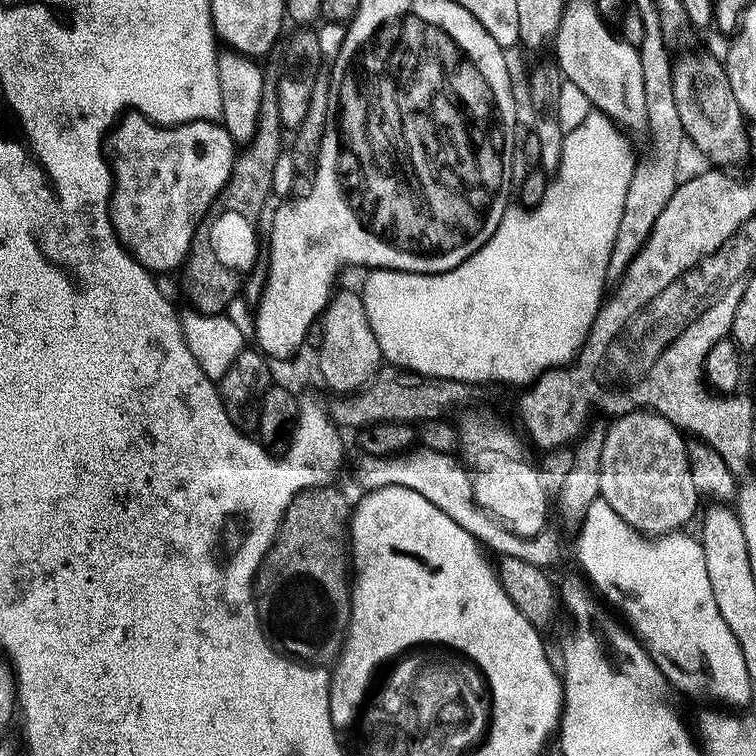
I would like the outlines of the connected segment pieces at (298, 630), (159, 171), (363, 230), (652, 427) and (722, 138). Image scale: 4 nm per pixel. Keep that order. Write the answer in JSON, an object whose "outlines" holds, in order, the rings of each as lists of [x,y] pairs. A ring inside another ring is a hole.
{"outlines":[[[[336,486],[308,488],[299,492],[286,510],[276,541],[270,546],[254,585],[256,610],[270,632],[272,627],[271,635],[276,635],[284,643],[283,651],[289,657],[321,670],[331,669],[339,661],[352,624],[350,525],[353,511],[353,501],[348,501]]],[[[128,114],[117,123],[114,131],[110,136],[110,167],[114,177],[114,187],[112,190],[112,203],[110,211],[112,213],[112,225],[116,231],[116,237],[119,238],[121,244],[132,253],[132,257],[138,261],[143,267],[147,268],[153,274],[161,274],[160,272],[168,272],[171,268],[176,270],[183,269],[187,259],[188,251],[192,249],[192,244],[197,239],[200,228],[200,219],[209,211],[213,211],[219,195],[222,194],[224,187],[231,180],[232,171],[235,168],[236,159],[238,157],[238,145],[232,140],[231,135],[226,128],[219,123],[211,120],[199,120],[193,124],[177,124],[175,126],[165,126],[162,124],[154,124],[151,120],[147,120],[139,114]]],[[[328,130],[318,140],[318,146],[320,153],[316,156],[312,193],[305,200],[282,205],[272,220],[268,285],[256,316],[256,340],[260,343],[257,344],[259,351],[273,360],[290,359],[305,347],[307,331],[323,317],[337,291],[336,280],[338,284],[344,269],[365,263],[364,244],[369,250],[381,246],[365,224],[357,223],[356,210],[346,195],[340,170],[341,137]],[[355,232],[361,241],[352,237]]],[[[651,410],[630,412],[611,423],[602,456],[602,499],[635,532],[649,538],[687,529],[702,497],[694,486],[685,433]]],[[[684,54],[675,61],[674,102],[678,102],[678,115],[682,117],[685,137],[704,156],[713,160],[713,165],[740,164],[748,156],[748,136],[744,133],[746,117],[734,98],[727,67],[712,56]]]]}

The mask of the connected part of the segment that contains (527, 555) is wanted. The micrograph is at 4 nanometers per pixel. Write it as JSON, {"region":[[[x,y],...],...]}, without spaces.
{"region":[[[409,450],[398,456],[364,456],[361,464],[356,468],[357,482],[364,487],[365,493],[387,488],[414,490],[414,494],[422,494],[426,502],[434,502],[434,506],[438,506],[442,514],[458,522],[458,526],[462,526],[464,532],[468,532],[475,540],[480,541],[485,549],[493,548],[497,557],[509,556],[518,558],[522,562],[530,562],[545,570],[551,569],[551,564],[560,556],[560,540],[552,530],[545,530],[539,536],[531,538],[515,536],[499,520],[495,520],[481,508],[476,500],[473,477],[467,467],[456,468],[452,456],[443,456],[427,450],[416,451]]]}

